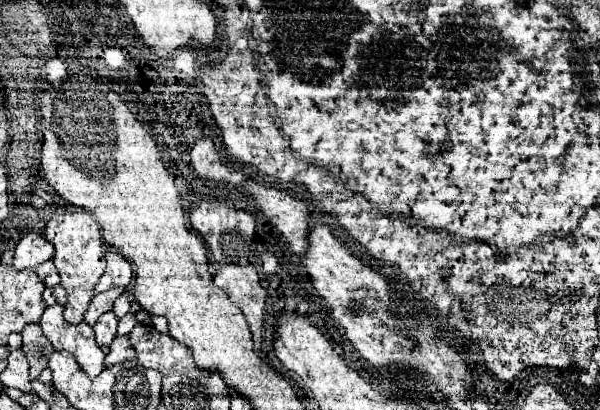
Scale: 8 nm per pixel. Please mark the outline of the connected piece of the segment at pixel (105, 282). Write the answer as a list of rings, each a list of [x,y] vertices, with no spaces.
[[[106,253],[106,271],[96,283],[96,291],[108,291],[112,287],[128,287],[132,279],[132,267],[120,253]]]

